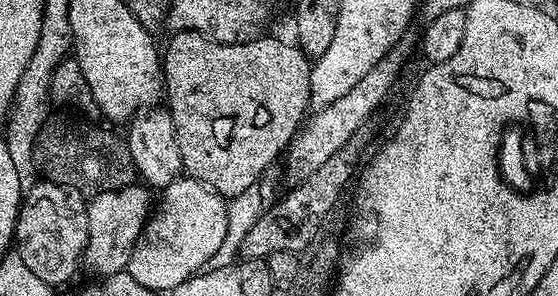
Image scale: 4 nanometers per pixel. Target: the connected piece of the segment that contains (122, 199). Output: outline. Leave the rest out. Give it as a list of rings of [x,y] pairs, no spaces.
[[[132,185],[106,191],[88,202],[87,248],[83,250],[81,263],[95,274],[92,276],[116,275],[118,271],[126,271],[129,257],[153,211],[153,195],[151,199],[150,194],[152,192],[146,186]]]

